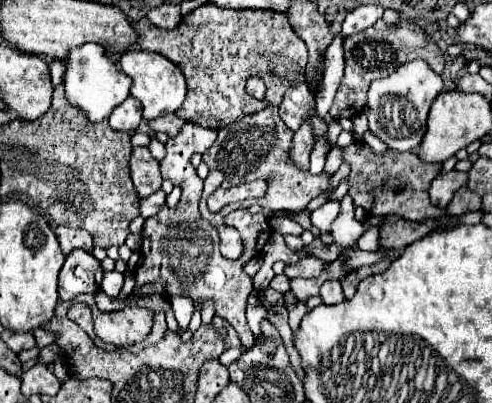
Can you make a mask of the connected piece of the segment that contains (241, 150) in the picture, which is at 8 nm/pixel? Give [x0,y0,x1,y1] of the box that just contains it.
[199,106,329,260]

